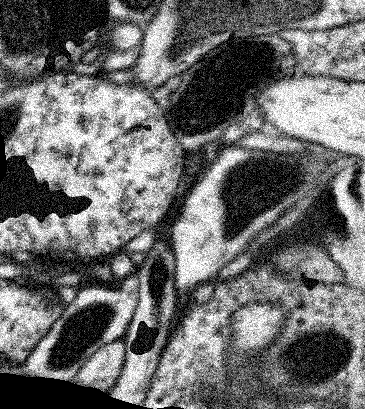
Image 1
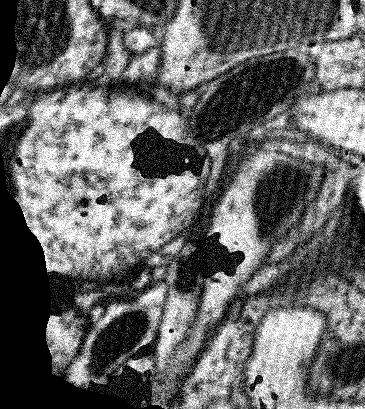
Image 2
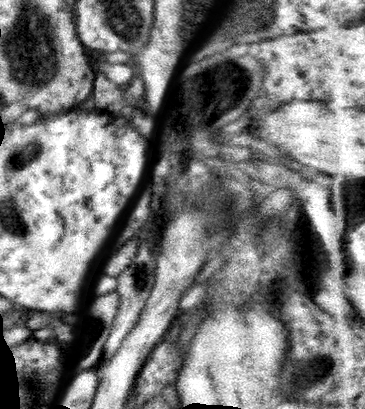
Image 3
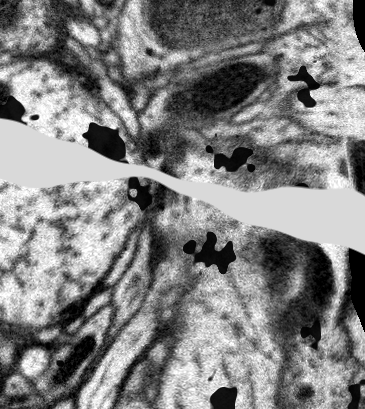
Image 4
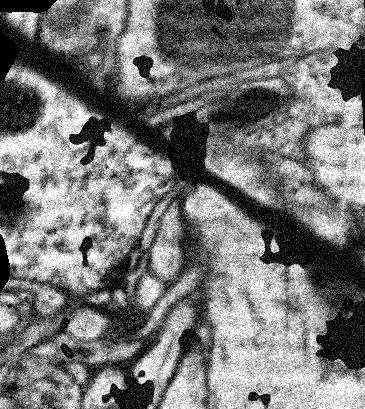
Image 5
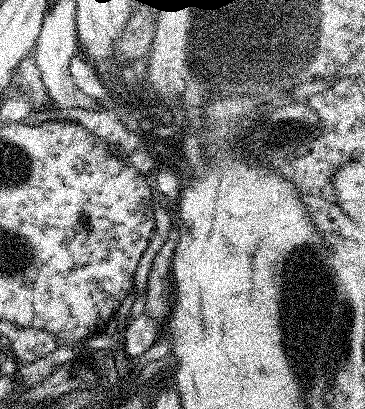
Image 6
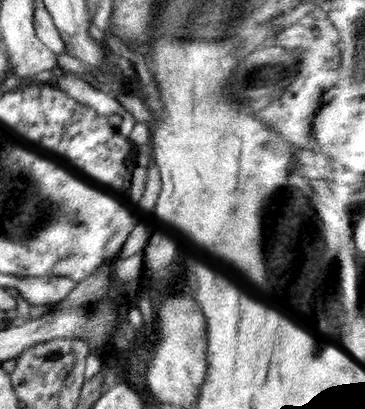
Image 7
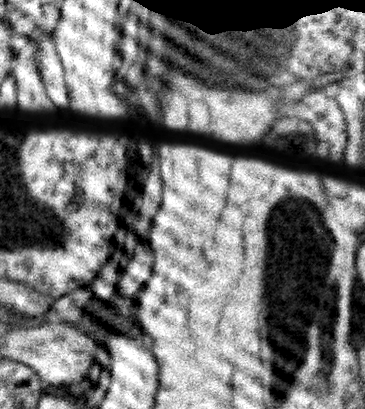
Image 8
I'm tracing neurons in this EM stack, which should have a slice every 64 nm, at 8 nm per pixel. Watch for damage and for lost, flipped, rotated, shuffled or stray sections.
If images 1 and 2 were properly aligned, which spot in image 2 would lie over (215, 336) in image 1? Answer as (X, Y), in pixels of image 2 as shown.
(248, 348)

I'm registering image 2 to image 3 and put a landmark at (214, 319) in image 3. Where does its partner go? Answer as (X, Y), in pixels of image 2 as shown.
(268, 309)

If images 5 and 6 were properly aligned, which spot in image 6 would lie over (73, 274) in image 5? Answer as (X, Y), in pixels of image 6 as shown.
(61, 322)

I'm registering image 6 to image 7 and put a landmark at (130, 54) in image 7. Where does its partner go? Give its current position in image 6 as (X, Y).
(168, 97)

